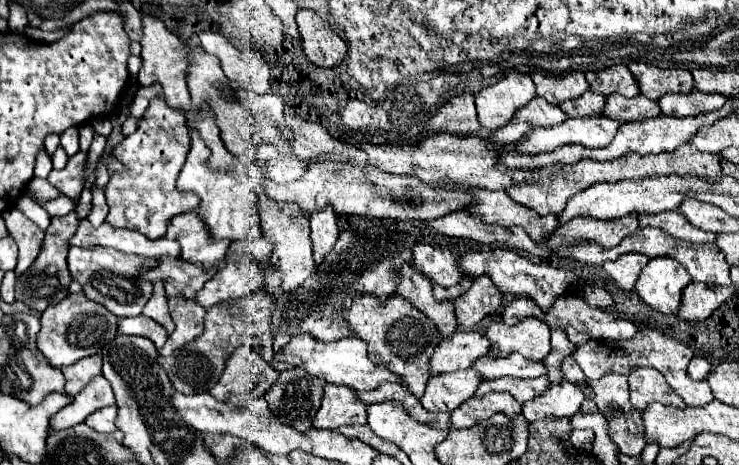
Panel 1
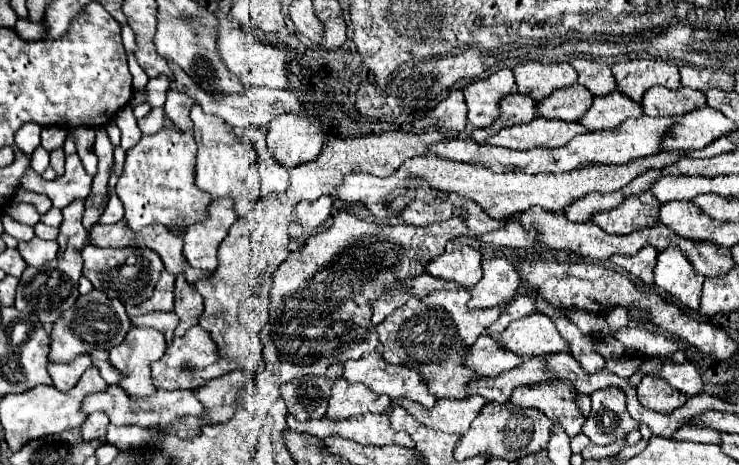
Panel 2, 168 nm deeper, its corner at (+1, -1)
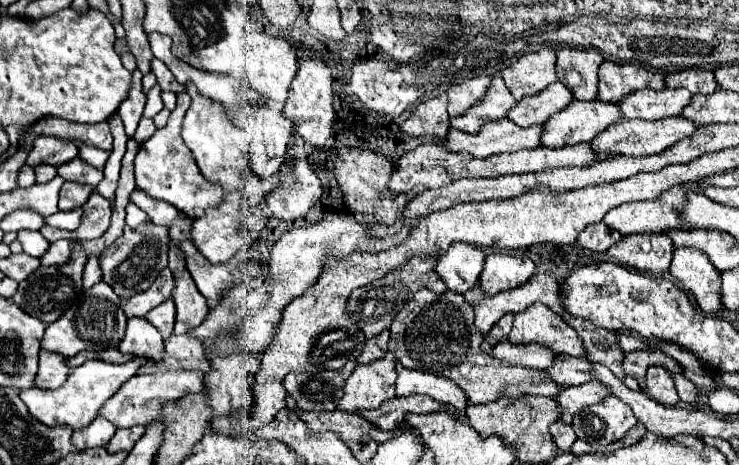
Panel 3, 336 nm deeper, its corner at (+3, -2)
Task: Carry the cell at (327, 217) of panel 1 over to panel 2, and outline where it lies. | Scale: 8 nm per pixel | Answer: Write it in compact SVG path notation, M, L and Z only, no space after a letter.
M322 195L314 203L298 203L298 207L294 211L298 221L294 221L290 227L292 237L306 241L310 235L318 233L320 227L324 225L324 221L330 217L332 203L334 203L334 199L330 195Z

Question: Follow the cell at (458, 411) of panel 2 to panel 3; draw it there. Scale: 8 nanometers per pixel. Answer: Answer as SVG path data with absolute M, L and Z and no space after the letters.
M396 396L392 400L386 400L380 408L376 410L360 410L358 414L364 416L370 424L378 426L380 430L394 430L400 424L404 424L404 416L410 412L416 414L430 414L430 412L438 412L438 410L446 410L450 412L448 406L442 406L440 402L428 398L428 396Z

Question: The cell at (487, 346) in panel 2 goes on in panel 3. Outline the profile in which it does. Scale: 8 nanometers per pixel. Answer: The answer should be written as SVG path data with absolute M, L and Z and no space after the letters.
M502 340L494 346L492 356L498 360L506 360L512 364L524 364L530 368L550 368L552 360L556 358L554 352L548 352L548 348L544 348L542 344L510 344L508 340Z

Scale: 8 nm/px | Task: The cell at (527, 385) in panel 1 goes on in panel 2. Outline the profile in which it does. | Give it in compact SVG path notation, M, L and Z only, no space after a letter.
M564 381L554 383L534 383L534 387L516 387L510 401L524 409L538 409L548 419L558 419L570 437L582 431L584 419L574 405L574 387Z

